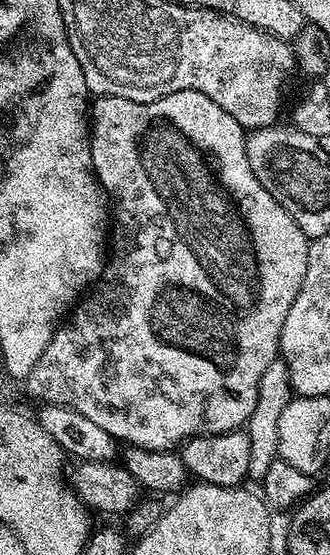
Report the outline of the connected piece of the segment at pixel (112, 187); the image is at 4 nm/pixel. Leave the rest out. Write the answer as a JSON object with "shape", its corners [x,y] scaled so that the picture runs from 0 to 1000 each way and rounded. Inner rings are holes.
{"shape":[[[597,162],[530,166],[467,184],[412,184],[382,177],[306,173],[279,186],[276,240],[270,243],[276,288],[282,290],[282,308],[294,312],[294,323],[306,326],[306,335],[327,350],[336,366],[336,393],[342,398],[336,407],[336,449],[327,452],[327,470],[321,470],[315,486],[306,488],[303,501],[282,510],[267,528],[224,550],[206,571],[176,586],[155,620],[142,620],[142,627],[130,627],[130,641],[118,641],[118,652],[106,656],[106,663],[94,663],[82,694],[88,694],[91,714],[115,717],[115,726],[227,735],[227,742],[252,742],[252,750],[267,750],[279,760],[300,764],[300,771],[312,771],[312,778],[324,778],[342,789],[352,789],[358,798],[418,804],[436,811],[524,811],[545,805],[573,789],[594,789],[606,780],[685,782],[703,775],[733,773],[752,762],[761,742],[773,742],[773,721],[785,714],[785,685],[797,685],[797,670],[809,670],[812,659],[824,652],[842,650],[858,577],[870,577],[870,562],[882,562],[882,548],[894,548],[894,533],[906,533],[918,497],[930,497],[930,454],[936,452],[939,431],[927,429],[918,416],[900,409],[900,400],[833,360],[833,353],[821,353],[821,346],[809,346],[809,339],[797,339],[797,332],[785,332],[785,324],[748,288],[745,247],[748,234],[730,227],[727,220],[712,216],[712,211],[664,195],[652,182],[633,180],[615,166]]]}

